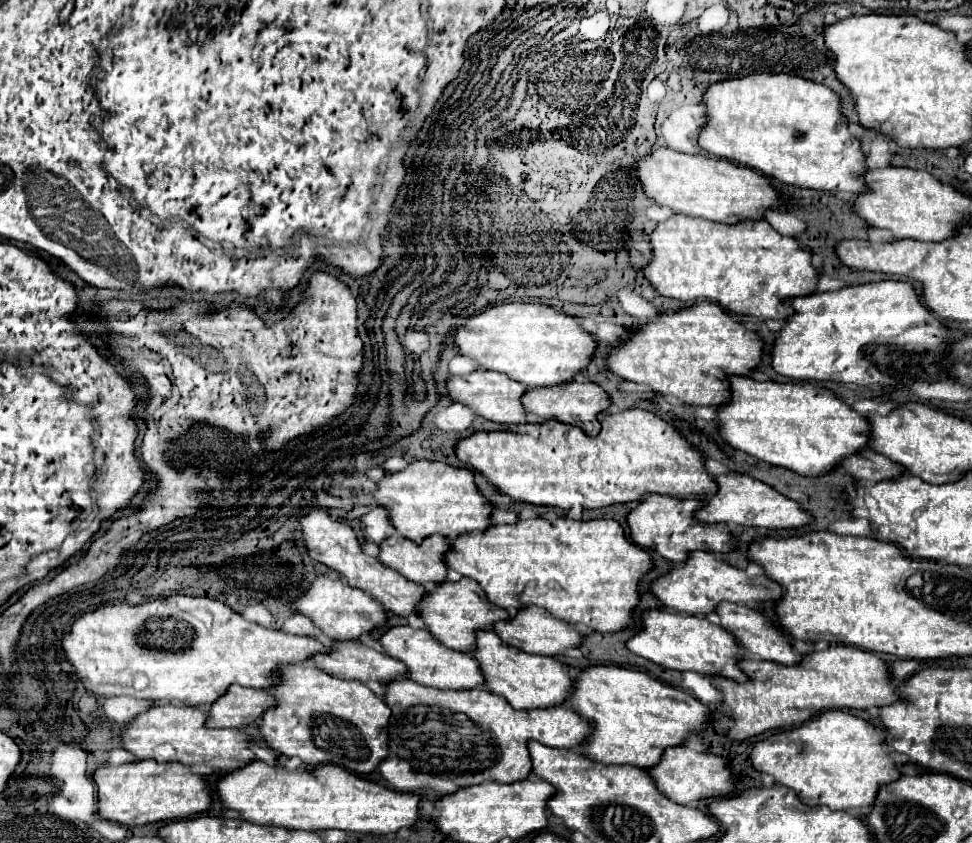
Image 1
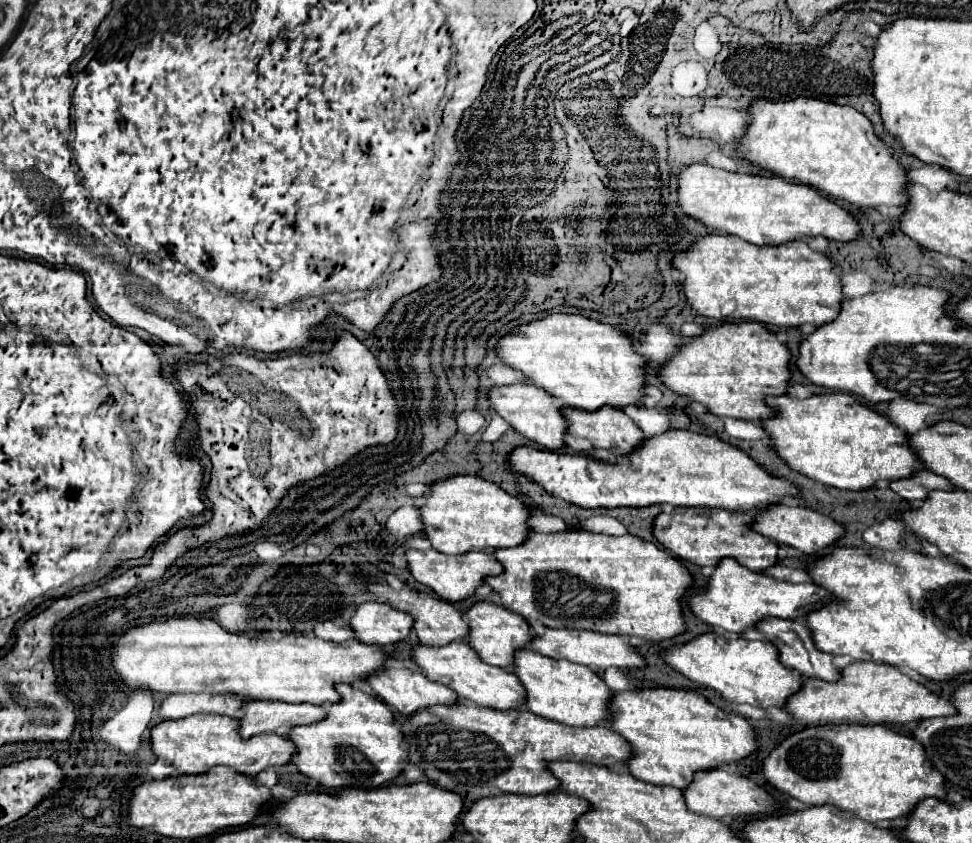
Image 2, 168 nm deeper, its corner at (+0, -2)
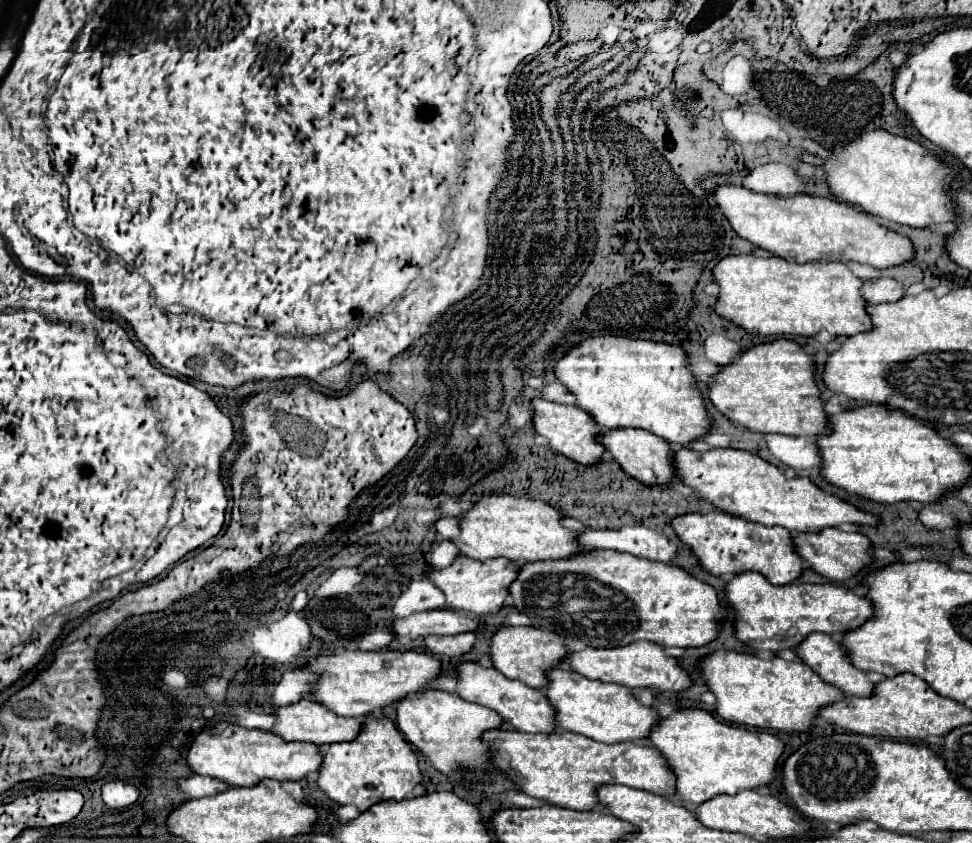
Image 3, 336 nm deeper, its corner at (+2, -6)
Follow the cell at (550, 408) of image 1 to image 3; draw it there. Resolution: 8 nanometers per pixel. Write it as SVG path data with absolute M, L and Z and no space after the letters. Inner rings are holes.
M612 429L608 433L600 433L596 441L612 455L612 459L634 479L642 481L644 485L664 485L672 481L672 465L668 465L668 457L672 457L672 451L668 449L666 441L658 435L652 435L644 429Z

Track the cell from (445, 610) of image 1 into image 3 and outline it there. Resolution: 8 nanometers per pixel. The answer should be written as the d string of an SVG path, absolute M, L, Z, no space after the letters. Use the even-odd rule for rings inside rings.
M502 625L490 643L490 659L494 669L498 669L504 677L522 681L528 687L544 687L546 677L544 671L558 665L560 659L566 655L568 647L562 643L558 633L552 633L542 627L514 627Z

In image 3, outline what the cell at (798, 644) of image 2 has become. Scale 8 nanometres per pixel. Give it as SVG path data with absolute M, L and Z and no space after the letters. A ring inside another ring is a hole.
M810 633L800 645L796 645L796 653L824 683L836 685L844 695L872 695L874 683L850 663L840 641L832 635Z

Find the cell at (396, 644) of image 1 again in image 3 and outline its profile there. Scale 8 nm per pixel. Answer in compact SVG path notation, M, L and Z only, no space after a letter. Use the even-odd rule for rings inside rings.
M462 661L456 665L456 683L458 683L456 695L496 711L512 729L518 729L524 733L544 733L544 731L556 729L554 709L546 701L544 693L540 689L532 689L520 681L506 679L494 667L482 667L474 661Z

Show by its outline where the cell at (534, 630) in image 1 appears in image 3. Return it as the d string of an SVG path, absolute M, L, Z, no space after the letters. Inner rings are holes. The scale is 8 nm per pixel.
M636 641L636 643L624 645L624 647L614 647L614 649L584 647L582 651L570 651L562 663L588 679L620 683L630 689L632 687L658 687L660 691L674 693L674 691L682 691L686 687L690 687L690 677L678 665L676 657L666 655L660 645L650 643L650 641Z

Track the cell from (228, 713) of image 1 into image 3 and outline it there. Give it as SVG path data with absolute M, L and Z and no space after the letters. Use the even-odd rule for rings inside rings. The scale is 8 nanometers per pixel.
M306 699L278 707L274 711L274 719L276 719L276 725L270 729L270 733L282 737L284 741L310 741L310 743L352 741L352 737L356 737L356 733L360 733L360 725L362 725L360 719L338 717L338 715L330 713L328 709L324 709L322 705L306 701Z

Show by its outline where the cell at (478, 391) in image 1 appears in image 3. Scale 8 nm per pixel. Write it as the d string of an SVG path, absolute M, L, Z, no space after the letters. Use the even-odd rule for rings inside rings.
M532 399L530 401L532 409L534 409L534 417L532 417L532 429L536 431L536 435L544 437L550 445L552 451L566 455L568 459L582 463L582 465L594 465L596 461L600 461L600 457L604 455L604 447L598 445L594 441L594 437L600 433L596 423L588 417L588 413L584 413L582 409L574 407L574 405L560 405L560 403L552 403L546 399Z

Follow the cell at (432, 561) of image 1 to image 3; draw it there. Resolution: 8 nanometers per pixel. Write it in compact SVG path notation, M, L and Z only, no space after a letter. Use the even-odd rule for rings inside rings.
M458 557L450 567L430 569L426 577L444 591L446 603L454 611L464 613L496 613L504 605L504 597L508 593L508 585L516 579L518 565L508 559L490 559L490 561L474 561L468 557Z

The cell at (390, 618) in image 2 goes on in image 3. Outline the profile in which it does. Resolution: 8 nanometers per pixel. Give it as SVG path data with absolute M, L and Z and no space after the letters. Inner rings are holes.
M424 611L424 613L412 613L408 617L394 617L390 619L392 631L396 637L428 637L428 635L456 635L462 631L476 631L478 619L470 619L456 611Z

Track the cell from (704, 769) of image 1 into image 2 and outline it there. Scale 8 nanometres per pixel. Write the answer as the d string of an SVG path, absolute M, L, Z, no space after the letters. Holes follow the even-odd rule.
M724 769L698 773L694 777L694 783L688 789L684 789L684 799L686 799L686 805L690 811L723 821L726 819L732 821L736 817L746 817L746 815L762 817L762 815L772 815L774 811L778 811L778 801L768 791L758 787L752 779L730 775Z

